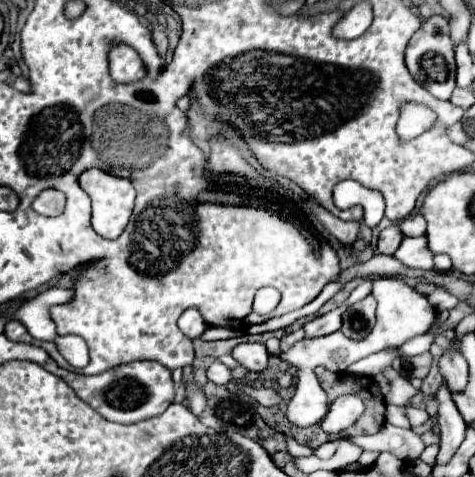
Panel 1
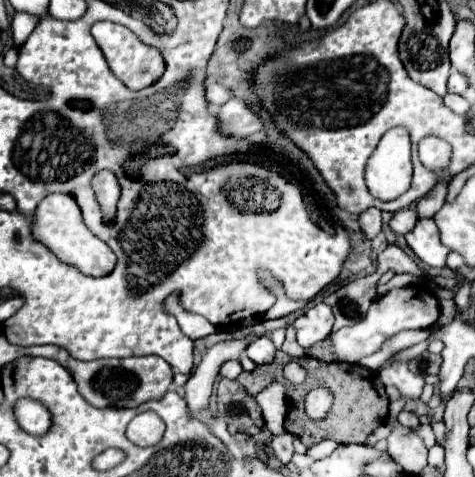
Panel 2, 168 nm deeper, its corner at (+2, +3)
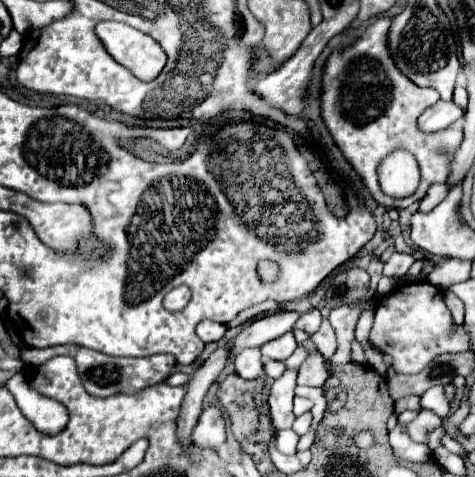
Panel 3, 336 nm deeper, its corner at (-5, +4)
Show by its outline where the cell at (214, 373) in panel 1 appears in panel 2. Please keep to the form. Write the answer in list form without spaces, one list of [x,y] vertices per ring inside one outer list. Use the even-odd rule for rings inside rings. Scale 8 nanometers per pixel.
[[[232,359],[232,361],[228,361],[228,363],[224,363],[224,365],[222,365],[220,375],[222,375],[222,377],[226,377],[226,379],[236,379],[236,377],[238,377],[242,371],[244,371],[244,369],[242,369],[240,361]]]

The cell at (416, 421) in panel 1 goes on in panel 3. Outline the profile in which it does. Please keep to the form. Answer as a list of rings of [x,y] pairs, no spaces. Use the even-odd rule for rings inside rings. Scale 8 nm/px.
[[[279,430],[277,432],[277,450],[283,454],[295,454],[295,446],[299,442],[299,436],[293,430]]]

